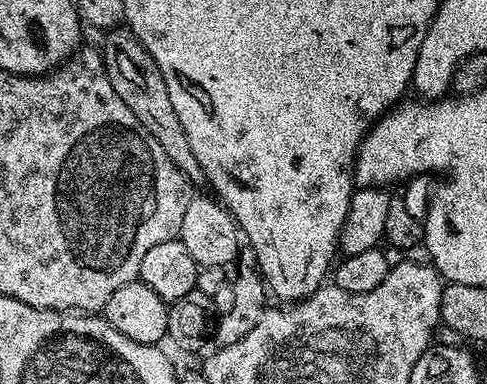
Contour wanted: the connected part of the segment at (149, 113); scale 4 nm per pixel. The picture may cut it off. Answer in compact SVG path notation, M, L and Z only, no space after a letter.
M113 28L103 35L105 46L102 46L104 67L108 73L110 84L114 84L114 92L118 92L122 104L138 116L138 124L158 140L158 145L176 167L185 174L193 184L205 181L202 168L198 164L198 156L194 156L194 148L190 140L186 140L186 128L178 120L178 112L174 112L174 104L170 104L170 92L166 90L166 80L162 80L162 72L158 64L146 52L143 44L133 36L127 28Z

